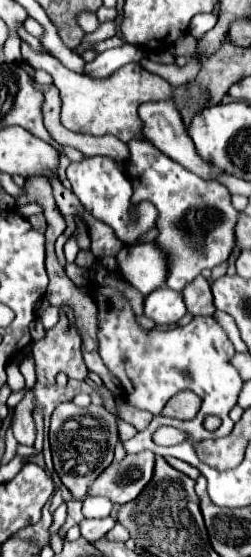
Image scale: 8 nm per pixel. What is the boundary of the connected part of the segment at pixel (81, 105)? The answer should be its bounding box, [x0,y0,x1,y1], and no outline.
[58,63,174,141]

